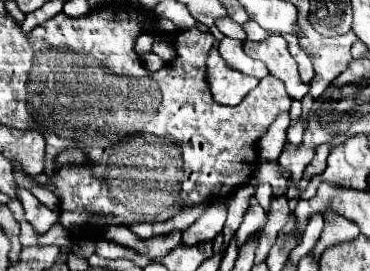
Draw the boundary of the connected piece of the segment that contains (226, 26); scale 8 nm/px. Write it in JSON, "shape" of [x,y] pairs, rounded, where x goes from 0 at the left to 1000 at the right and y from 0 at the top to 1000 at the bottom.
{"shape":[[[608,59],[608,66],[586,66],[586,74],[581,74],[581,96],[586,96],[608,133],[619,133],[619,140],[662,148],[662,118],[657,118],[657,103],[651,103],[641,81],[630,81],[619,59]]]}

